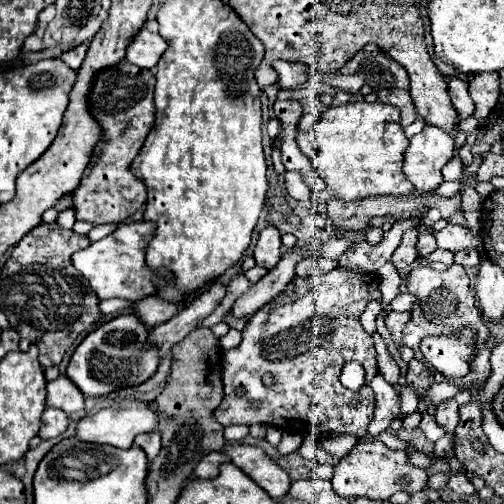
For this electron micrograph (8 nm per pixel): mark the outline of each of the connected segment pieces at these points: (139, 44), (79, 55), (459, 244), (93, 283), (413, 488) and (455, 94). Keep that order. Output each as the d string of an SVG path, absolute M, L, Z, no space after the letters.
M142 28L132 38L132 44L128 44L126 60L136 66L152 70L158 64L164 50L166 50L164 38L160 34L154 34L154 32L148 32L146 28Z
M80 44L80 46L76 46L76 48L72 48L72 50L66 50L66 52L62 52L62 62L64 64L68 64L72 70L78 70L80 68L80 64L82 64L82 60L84 60L84 56L86 56L86 48L88 46L84 46L84 44Z
M448 222L446 228L442 228L440 232L436 232L436 240L438 240L438 248L444 248L450 252L482 246L480 236L474 236L466 226L452 224L452 222Z
M122 222L106 238L72 254L72 266L88 280L90 288L98 294L100 300L124 298L134 302L152 296L156 292L156 286L152 282L152 272L146 268L146 260L144 260L146 242L150 242L152 236L154 236L152 222L132 222L132 224Z
M358 440L356 446L334 464L332 488L342 498L366 496L370 500L388 500L394 492L416 494L428 486L428 476L424 468L410 464L404 450L392 450L382 442L364 442Z
M446 76L448 92L452 98L452 104L456 108L456 112L460 114L460 118L466 118L474 112L474 100L470 98L468 92L468 84L464 80L460 80L458 76Z

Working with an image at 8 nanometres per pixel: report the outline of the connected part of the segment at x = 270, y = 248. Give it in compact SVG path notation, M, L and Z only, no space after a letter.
M266 226L260 232L256 250L254 250L254 260L258 266L262 268L274 268L278 264L282 256L282 240L280 240L280 232L274 226Z

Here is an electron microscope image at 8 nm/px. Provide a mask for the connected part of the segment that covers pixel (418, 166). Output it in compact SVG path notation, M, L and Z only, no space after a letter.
M426 126L420 134L410 138L410 146L404 152L404 174L420 194L434 192L444 182L440 170L452 158L452 154L454 154L454 138L442 132L440 128Z

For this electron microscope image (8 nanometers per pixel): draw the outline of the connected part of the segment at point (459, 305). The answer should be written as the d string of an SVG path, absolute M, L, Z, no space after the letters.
M418 264L408 276L406 276L406 290L416 298L412 310L410 310L410 322L402 330L404 334L404 346L414 350L416 360L424 360L424 354L420 352L420 342L426 336L460 336L464 328L476 330L476 354L470 364L470 374L456 380L458 386L472 386L476 382L484 382L490 376L490 352L484 348L484 340L488 338L490 330L484 328L480 310L476 308L474 290L470 286L470 278L464 270L464 266L452 264L446 272L438 272L428 264Z

